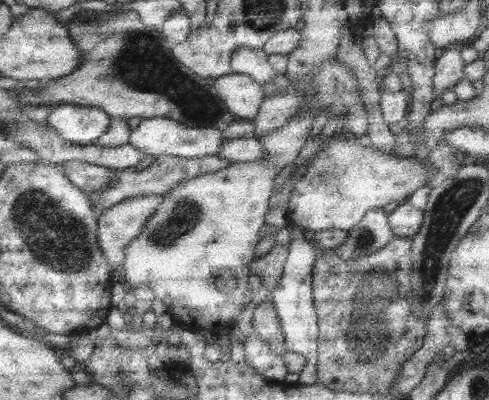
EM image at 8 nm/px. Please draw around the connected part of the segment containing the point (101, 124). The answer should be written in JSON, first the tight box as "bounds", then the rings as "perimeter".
{"bounds":[49,104,111,145],"perimeter":[[[70,104],[56,106],[49,118],[60,134],[76,145],[95,144],[110,128],[111,118],[98,107]]]}

